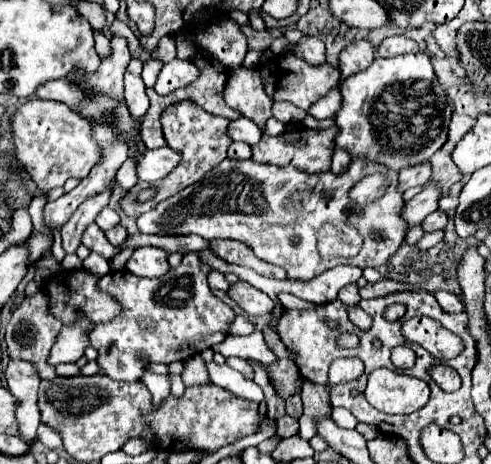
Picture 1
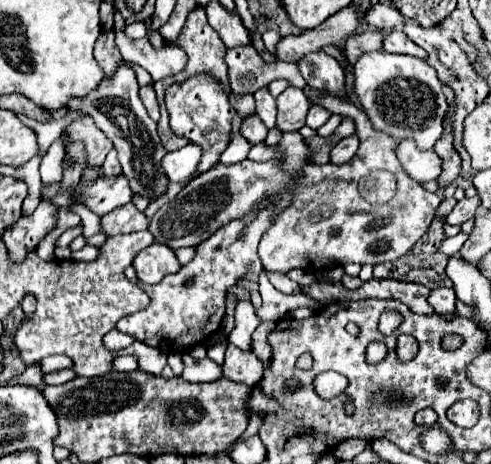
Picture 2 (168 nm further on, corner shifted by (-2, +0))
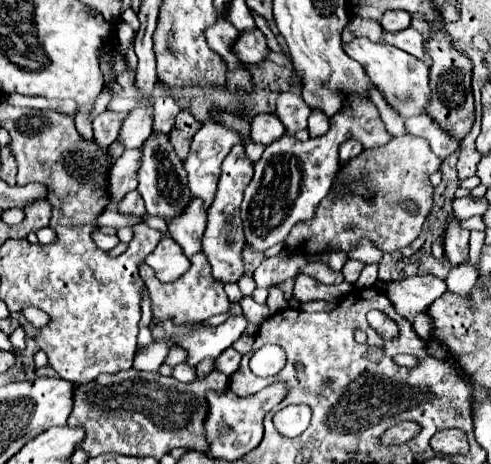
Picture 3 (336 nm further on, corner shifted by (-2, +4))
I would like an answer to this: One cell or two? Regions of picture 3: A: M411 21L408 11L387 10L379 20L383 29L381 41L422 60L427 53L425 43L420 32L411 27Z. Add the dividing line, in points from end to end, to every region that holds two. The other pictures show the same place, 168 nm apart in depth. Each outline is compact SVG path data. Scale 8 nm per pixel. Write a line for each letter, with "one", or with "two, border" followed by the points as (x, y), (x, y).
A: two, border (410, 27), (405, 27), (399, 31), (383, 33)

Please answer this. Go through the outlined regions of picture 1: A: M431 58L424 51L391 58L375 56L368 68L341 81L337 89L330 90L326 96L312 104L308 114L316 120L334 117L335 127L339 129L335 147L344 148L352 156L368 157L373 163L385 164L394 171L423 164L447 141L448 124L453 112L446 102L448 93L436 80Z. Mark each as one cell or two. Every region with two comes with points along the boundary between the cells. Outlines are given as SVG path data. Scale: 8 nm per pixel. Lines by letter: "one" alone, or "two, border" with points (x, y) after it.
A: two, border (339, 88), (342, 99), (334, 116)

